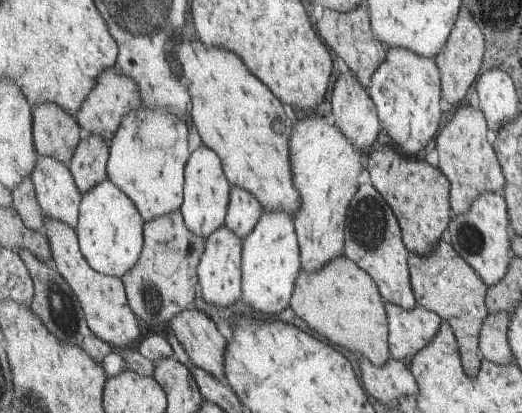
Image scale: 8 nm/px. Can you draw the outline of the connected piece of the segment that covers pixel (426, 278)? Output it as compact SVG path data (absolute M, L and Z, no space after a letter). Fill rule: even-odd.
M448 237L439 240L428 254L410 252L409 263L418 305L438 313L450 322L458 339L464 369L469 377L477 377L482 367L480 333L483 322L491 313L486 302L489 286L471 267L470 262L459 255Z

